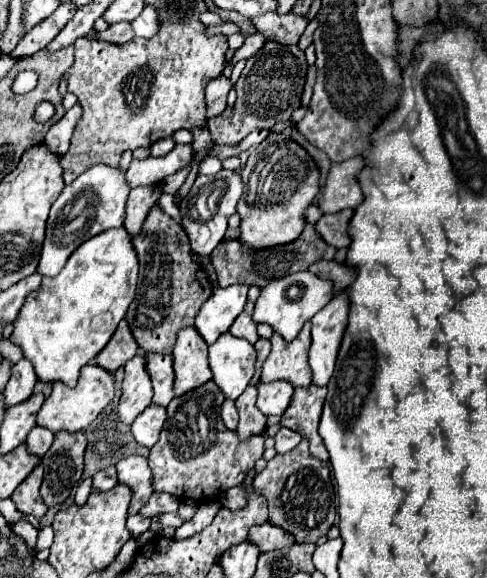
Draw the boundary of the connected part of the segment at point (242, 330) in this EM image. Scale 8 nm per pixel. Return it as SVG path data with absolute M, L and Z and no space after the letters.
M246 302L242 314L234 320L234 324L230 326L230 334L238 336L238 338L246 338L250 344L254 344L258 340L256 334L256 324L252 322L252 310L254 310L254 302Z

